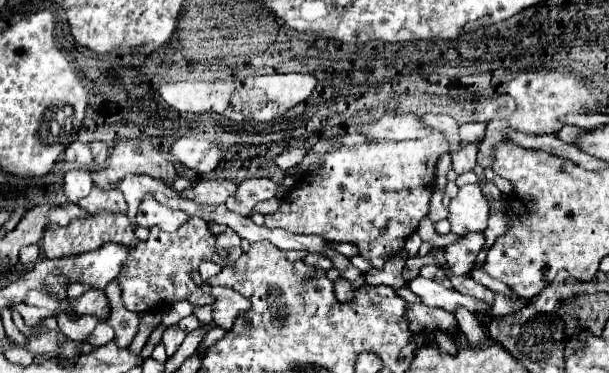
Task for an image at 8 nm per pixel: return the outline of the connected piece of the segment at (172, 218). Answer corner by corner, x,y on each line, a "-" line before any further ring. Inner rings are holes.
146,195
138,207
136,223
144,228
151,229
156,225
164,231
176,231
184,221
188,221
188,215
182,211
174,211
160,201
156,201
152,195

